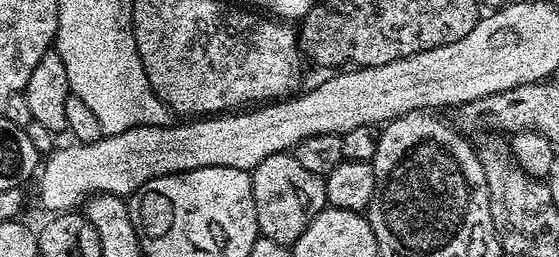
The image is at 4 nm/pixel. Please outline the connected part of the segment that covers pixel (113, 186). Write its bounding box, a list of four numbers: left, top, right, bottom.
[35,16,496,212]

